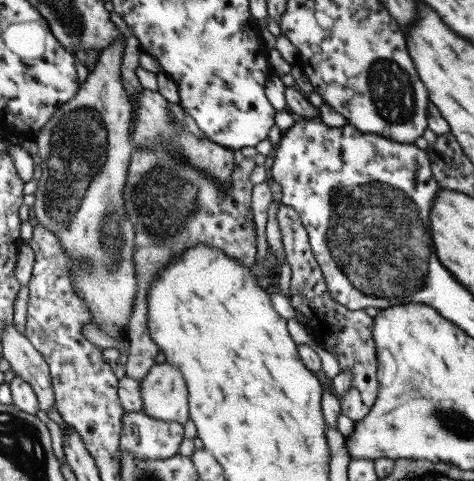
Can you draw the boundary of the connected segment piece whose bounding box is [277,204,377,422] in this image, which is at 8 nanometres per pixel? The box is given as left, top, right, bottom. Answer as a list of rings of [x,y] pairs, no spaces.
[[[281,204],[277,212],[277,220],[282,234],[286,260],[289,262],[292,274],[289,288],[291,304],[295,308],[295,312],[299,311],[301,313],[302,326],[309,330],[310,336],[318,343],[318,346],[337,360],[341,371],[347,369],[351,372],[350,387],[344,395],[340,396],[338,402],[341,408],[341,415],[346,416],[350,421],[359,422],[361,418],[365,418],[370,412],[377,394],[375,345],[373,345],[373,338],[371,337],[373,318],[367,316],[363,310],[347,310],[331,298],[327,291],[321,268],[318,266],[314,253],[310,249],[309,236],[306,234],[306,229],[302,225],[302,221],[295,209]]]

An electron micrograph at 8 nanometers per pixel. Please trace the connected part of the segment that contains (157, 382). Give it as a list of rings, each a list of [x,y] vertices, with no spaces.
[[[156,364],[142,380],[145,413],[159,420],[182,424],[190,420],[190,394],[186,378],[176,366]]]

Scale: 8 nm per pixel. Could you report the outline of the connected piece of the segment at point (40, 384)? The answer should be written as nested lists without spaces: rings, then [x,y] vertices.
[[[7,325],[5,329],[3,357],[11,363],[12,370],[34,388],[40,410],[49,412],[56,407],[56,394],[49,365],[26,335],[21,334],[13,325]]]

